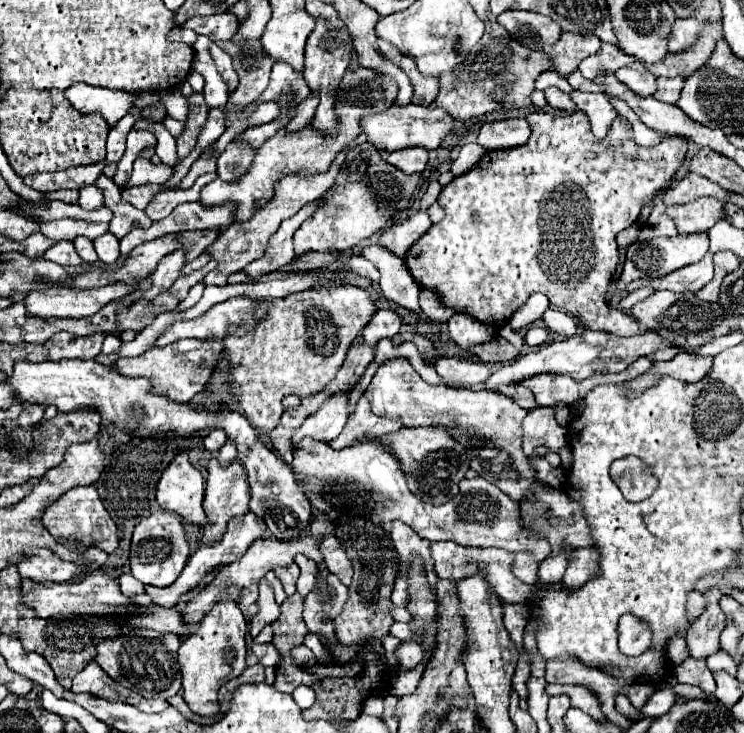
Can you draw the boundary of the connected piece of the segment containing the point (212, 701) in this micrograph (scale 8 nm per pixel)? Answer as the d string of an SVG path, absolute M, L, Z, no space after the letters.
M224 599L214 609L202 619L198 625L198 631L182 641L180 653L178 653L178 663L182 671L182 691L184 691L184 701L188 707L202 717L212 717L218 713L220 703L218 703L218 689L236 677L242 675L246 669L246 619L240 611L240 607L232 599Z

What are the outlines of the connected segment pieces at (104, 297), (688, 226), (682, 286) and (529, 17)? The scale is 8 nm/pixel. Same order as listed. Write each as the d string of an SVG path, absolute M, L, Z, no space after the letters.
M112 283L104 287L92 289L48 289L28 293L24 303L34 317L50 319L50 317L86 317L98 313L110 301L124 299L134 291L134 285L128 283Z
M700 197L684 205L668 205L666 215L674 221L678 233L708 231L718 221L728 219L724 213L724 203L714 197Z
M708 251L704 255L702 261L698 263L692 263L690 267L682 267L678 271L672 271L664 277L658 277L658 279L636 279L632 281L626 291L634 291L638 287L654 287L654 289L668 289L668 291L676 291L676 293L684 293L684 291L700 291L708 281L712 279L712 253Z
M504 11L498 15L498 23L528 49L554 45L562 35L562 27L558 23L552 23L550 17L534 11Z

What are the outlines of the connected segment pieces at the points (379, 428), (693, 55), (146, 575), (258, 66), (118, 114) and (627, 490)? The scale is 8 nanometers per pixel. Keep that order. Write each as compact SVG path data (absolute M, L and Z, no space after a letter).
M360 397L352 415L350 415L350 419L348 419L348 423L344 425L342 433L328 445L332 449L342 449L342 447L352 445L362 435L380 437L380 435L398 431L400 427L402 427L402 423L398 423L398 419L382 419L382 417L374 415L370 411L370 403L364 397Z
M704 23L696 43L688 47L686 51L678 53L668 53L664 61L654 63L654 65L644 65L652 75L658 75L658 71L664 71L666 75L692 75L706 59L710 57L710 51L714 49L714 43L724 37L722 27L718 23Z
M158 511L158 513L152 513L150 517L140 519L140 523L134 529L132 545L130 545L130 573L144 585L168 587L182 573L182 567L186 565L188 555L190 555L190 549L184 537L180 517L170 511Z
M212 41L232 57L234 71L240 77L238 89L230 95L230 107L246 107L248 103L256 101L268 85L274 59L266 55L260 41Z
M72 83L66 89L66 99L82 113L100 113L110 127L114 127L134 105L134 95L126 91L112 91L86 83Z
M638 457L616 459L610 467L610 479L628 501L642 501L654 493L656 479L642 467Z

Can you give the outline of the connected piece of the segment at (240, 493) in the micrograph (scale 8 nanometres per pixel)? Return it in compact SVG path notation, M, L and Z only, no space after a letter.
M210 459L208 465L208 481L206 481L206 497L204 497L204 513L206 523L202 527L200 545L218 543L226 531L226 525L230 519L246 515L248 513L248 483L246 483L246 471L242 471L242 465L238 461L232 461L228 467L220 467L216 459Z

